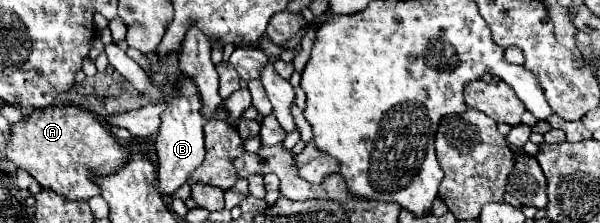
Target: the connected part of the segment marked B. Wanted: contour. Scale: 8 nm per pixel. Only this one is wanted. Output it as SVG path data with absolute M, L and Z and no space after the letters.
M178 81L180 97L172 99L162 113L162 125L156 135L154 147L158 155L158 189L162 195L172 197L180 185L184 185L190 173L204 161L204 119L200 115L200 97L196 95L196 87L192 81Z

